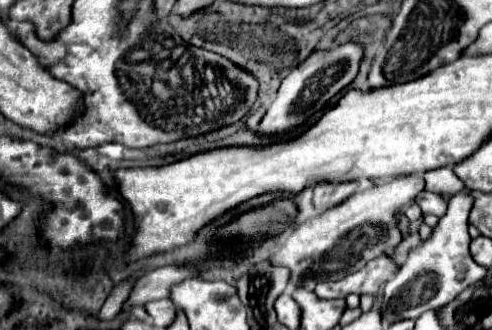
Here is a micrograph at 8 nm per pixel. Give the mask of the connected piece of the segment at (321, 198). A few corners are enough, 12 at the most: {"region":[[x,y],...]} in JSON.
{"region":[[359,182],[317,184],[313,206],[317,212],[339,206]]}

